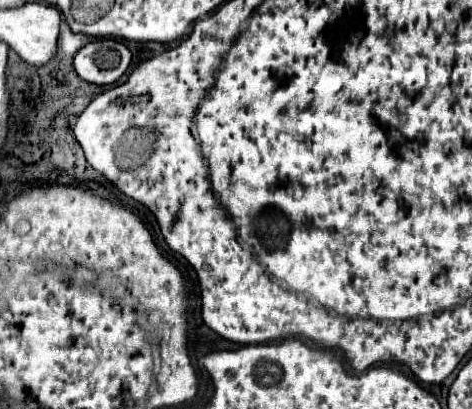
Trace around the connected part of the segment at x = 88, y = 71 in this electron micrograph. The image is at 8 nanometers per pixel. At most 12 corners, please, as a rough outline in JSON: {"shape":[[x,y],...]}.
{"shape":[[117,39],[77,51],[75,73],[89,83],[121,79],[131,51]]}

